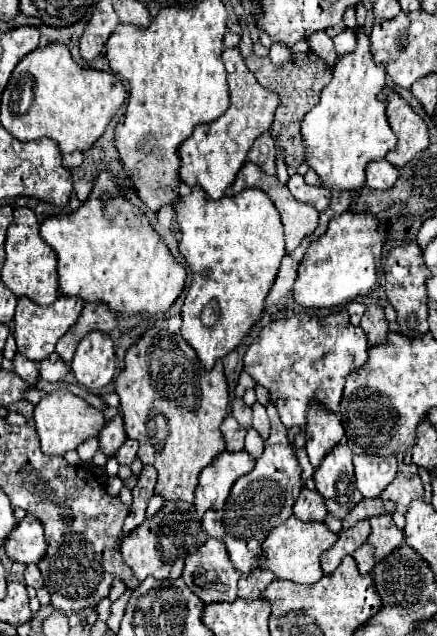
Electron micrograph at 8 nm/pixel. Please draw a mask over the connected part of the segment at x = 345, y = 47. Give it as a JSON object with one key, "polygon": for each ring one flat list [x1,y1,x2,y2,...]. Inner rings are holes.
{"polygon":[[348,28,344,29,333,38,333,43,337,56,354,51,357,44,354,31]]}

